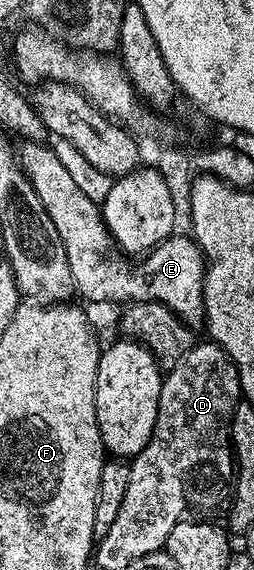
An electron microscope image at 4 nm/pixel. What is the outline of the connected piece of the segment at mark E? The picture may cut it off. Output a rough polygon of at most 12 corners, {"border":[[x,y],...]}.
{"border":[[53,147],[18,161],[54,220],[77,295],[161,302],[204,322],[204,254],[191,237],[125,260],[101,207]]}

